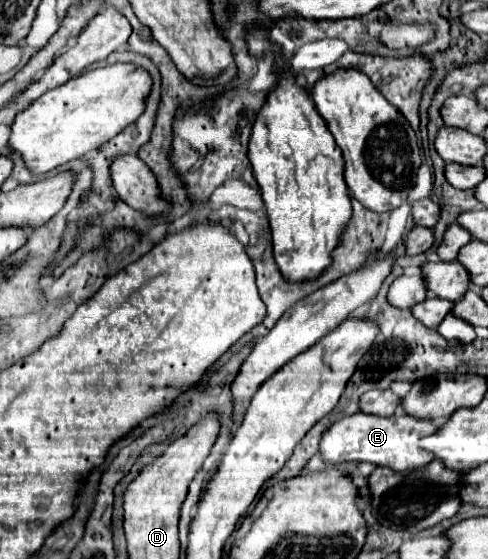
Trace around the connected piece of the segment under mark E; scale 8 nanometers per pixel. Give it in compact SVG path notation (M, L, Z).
M363 411L343 417L333 427L329 427L321 437L321 453L325 461L329 463L341 463L341 461L371 461L375 465L391 467L393 471L409 471L413 467L421 467L429 463L435 455L419 449L417 439L437 433L441 427L433 419L417 419L413 415L401 413L391 417L379 417L379 415L367 415Z

